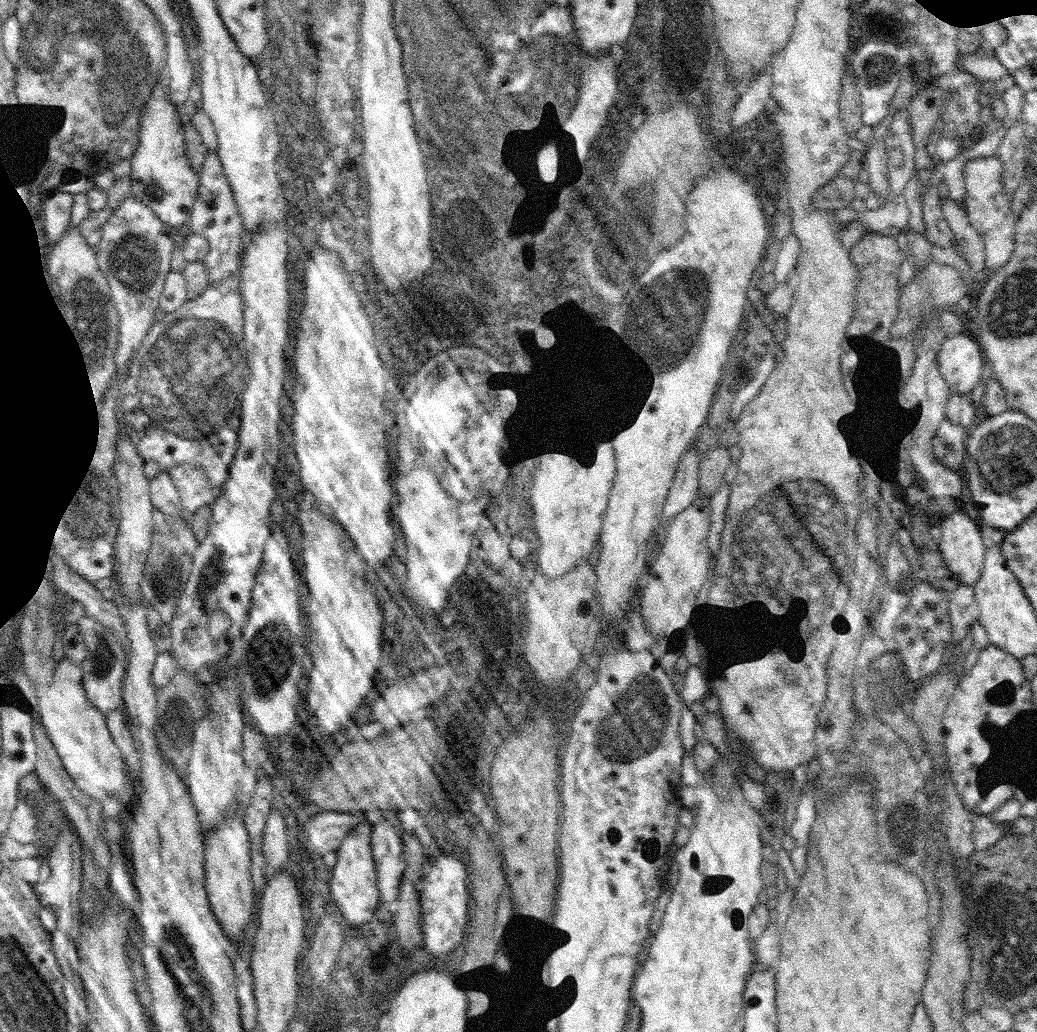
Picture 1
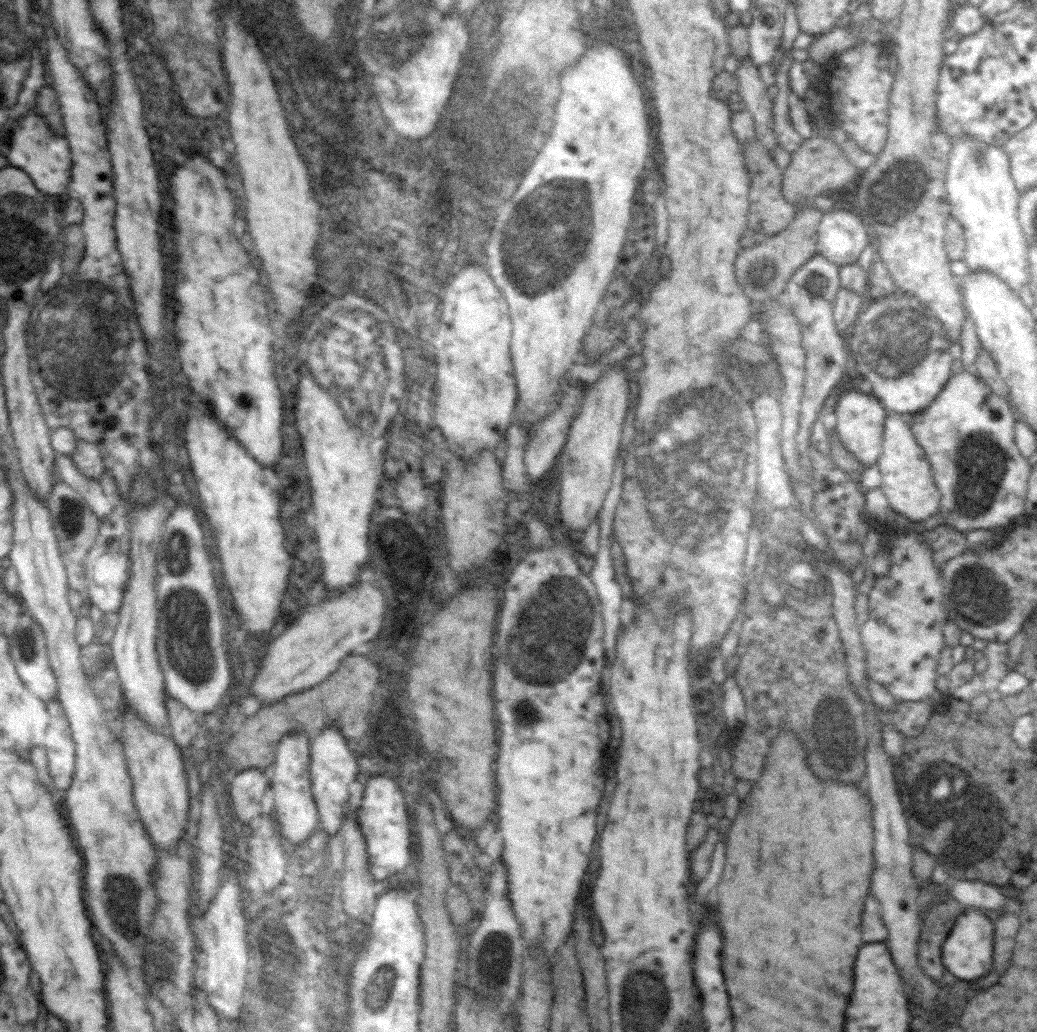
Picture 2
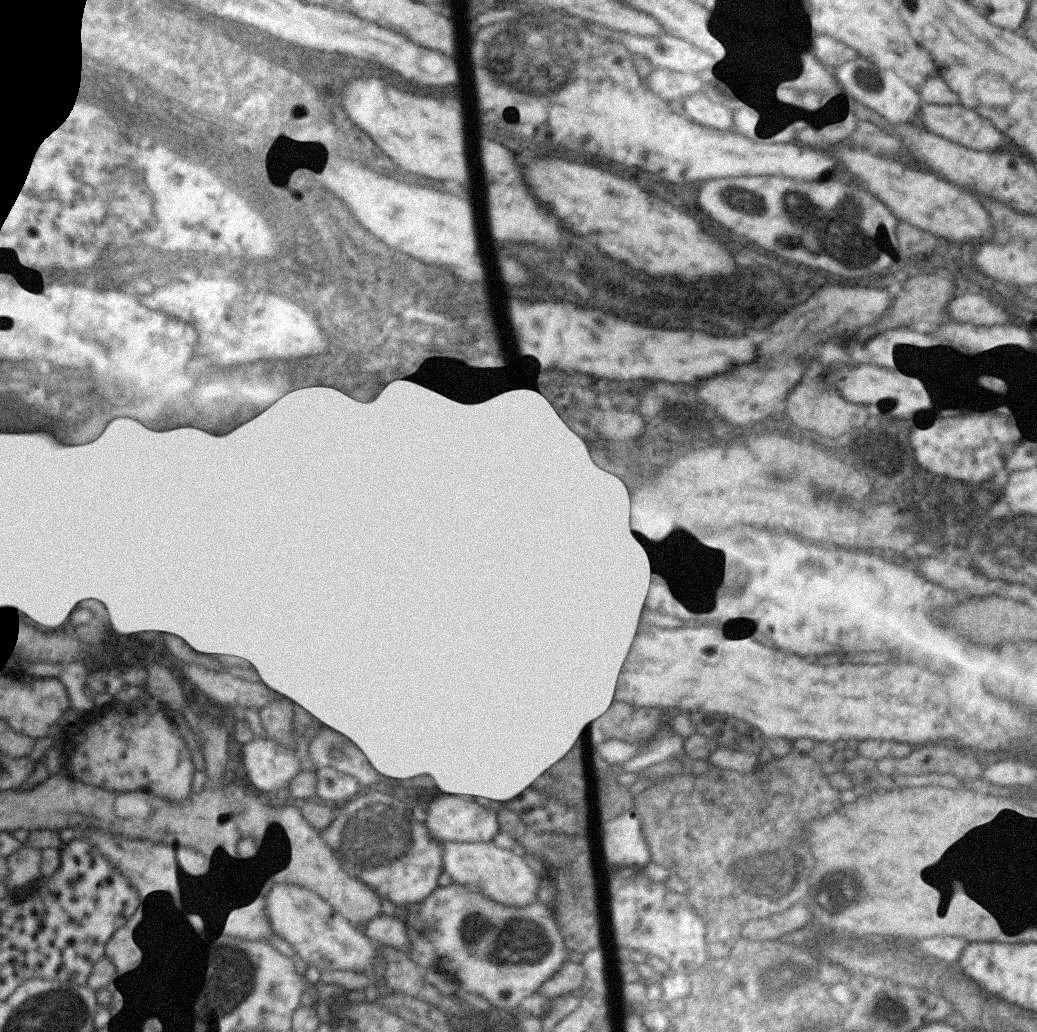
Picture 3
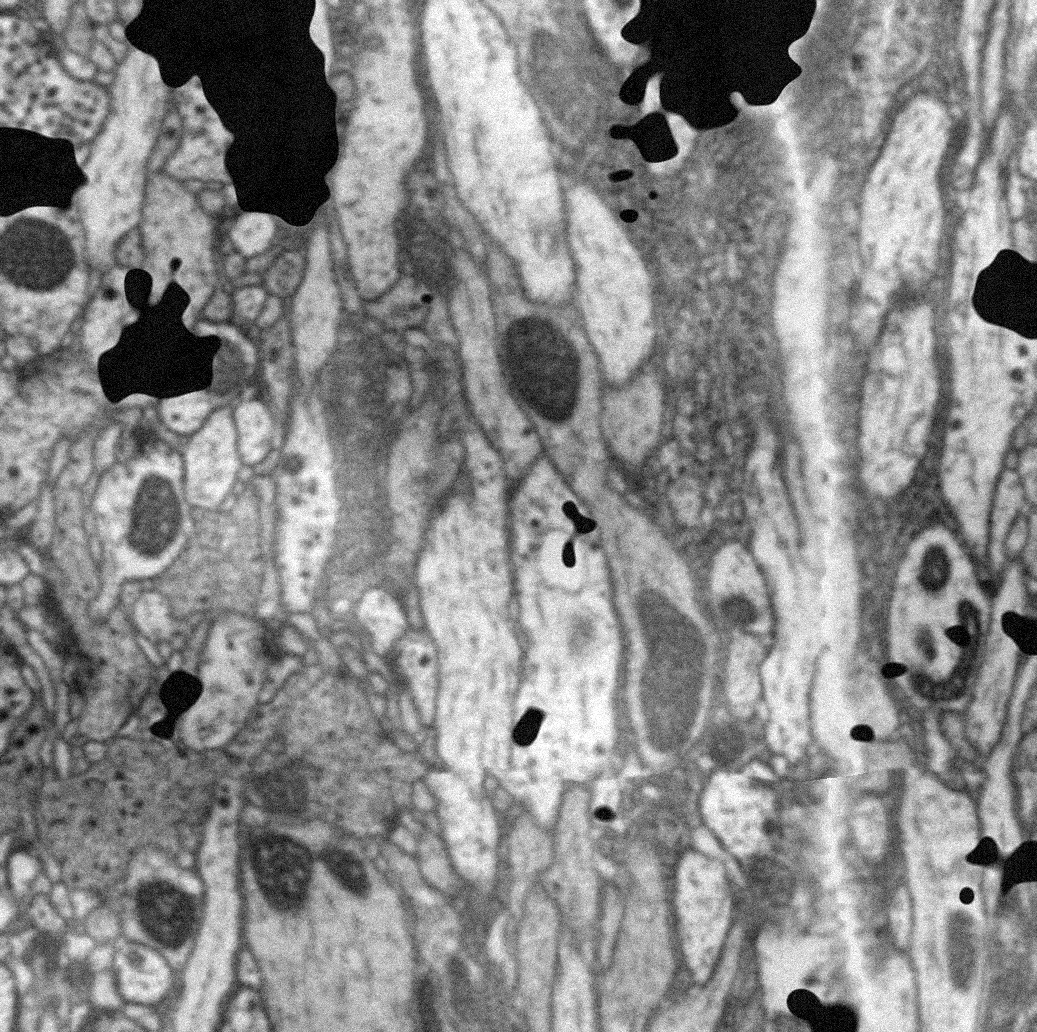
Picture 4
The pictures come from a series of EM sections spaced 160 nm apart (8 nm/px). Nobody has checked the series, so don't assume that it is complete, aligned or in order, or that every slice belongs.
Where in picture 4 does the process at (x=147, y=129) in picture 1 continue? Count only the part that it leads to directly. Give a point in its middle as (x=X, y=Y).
(x=1036, y=152)

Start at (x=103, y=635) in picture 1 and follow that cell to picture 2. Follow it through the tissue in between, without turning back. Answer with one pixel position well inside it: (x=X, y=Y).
(x=28, y=647)

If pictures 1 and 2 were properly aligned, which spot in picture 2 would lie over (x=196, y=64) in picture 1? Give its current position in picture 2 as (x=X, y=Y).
(x=53, y=30)

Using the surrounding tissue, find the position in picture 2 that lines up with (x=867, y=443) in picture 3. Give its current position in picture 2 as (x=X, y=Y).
(x=394, y=734)

